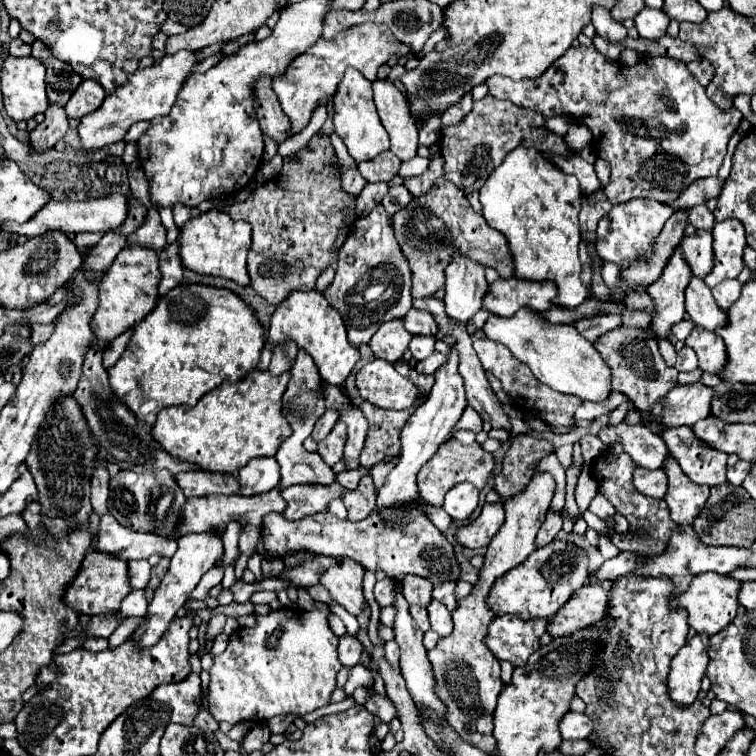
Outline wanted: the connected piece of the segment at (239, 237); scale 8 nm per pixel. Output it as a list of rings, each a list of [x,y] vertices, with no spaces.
[[[213,209],[213,211],[201,213],[199,217],[189,219],[181,227],[177,243],[179,243],[181,263],[187,269],[199,275],[225,277],[229,281],[235,281],[241,287],[249,285],[247,253],[251,247],[251,225],[247,225],[245,221],[233,221],[225,211]]]

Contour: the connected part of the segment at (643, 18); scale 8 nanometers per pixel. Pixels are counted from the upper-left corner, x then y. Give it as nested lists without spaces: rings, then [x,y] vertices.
[[[643,7],[635,17],[635,29],[645,39],[663,37],[667,33],[667,25],[669,25],[669,17],[661,9]]]

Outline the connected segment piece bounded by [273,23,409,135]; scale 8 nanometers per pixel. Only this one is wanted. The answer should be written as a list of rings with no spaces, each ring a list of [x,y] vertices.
[[[363,23],[355,25],[341,35],[335,37],[335,45],[315,45],[313,49],[301,53],[291,65],[287,67],[287,73],[283,77],[273,79],[273,91],[279,97],[283,113],[291,121],[291,135],[303,131],[313,115],[313,111],[319,107],[319,101],[333,95],[339,81],[343,79],[345,69],[351,65],[357,71],[361,71],[363,77],[369,81],[377,79],[377,69],[385,65],[391,59],[399,59],[403,55],[409,55],[409,47],[395,41],[391,33],[383,25],[375,23]]]

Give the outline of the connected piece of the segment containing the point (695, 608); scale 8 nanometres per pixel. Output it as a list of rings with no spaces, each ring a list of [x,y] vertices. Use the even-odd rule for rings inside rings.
[[[703,573],[703,575],[695,575],[689,589],[675,595],[671,599],[671,609],[685,609],[687,611],[687,623],[689,627],[697,633],[697,635],[715,635],[721,629],[725,629],[729,625],[729,621],[733,621],[733,617],[739,611],[739,601],[737,601],[737,593],[739,593],[739,581],[731,579],[731,577],[723,577],[717,573]]]

